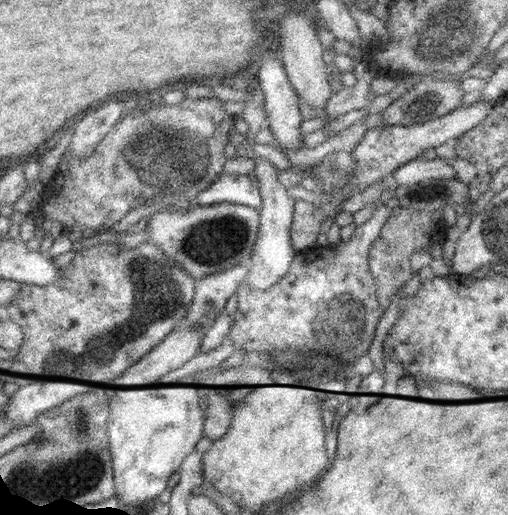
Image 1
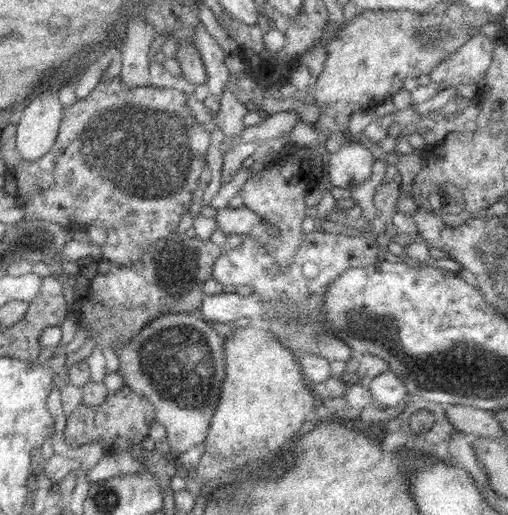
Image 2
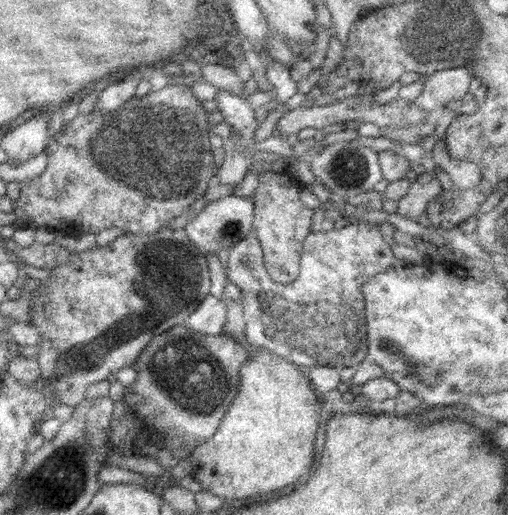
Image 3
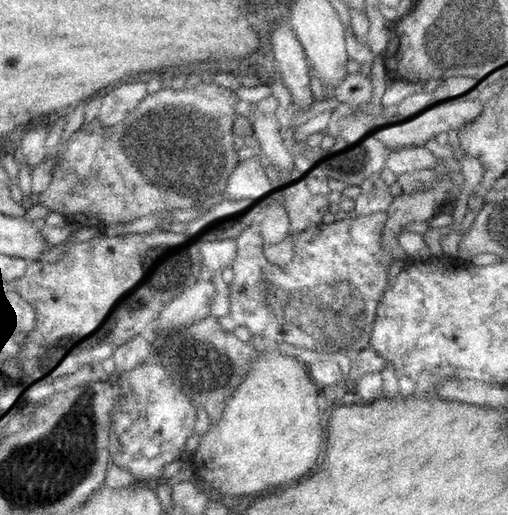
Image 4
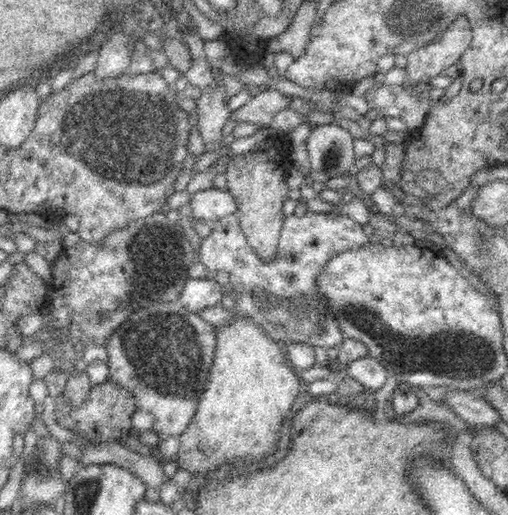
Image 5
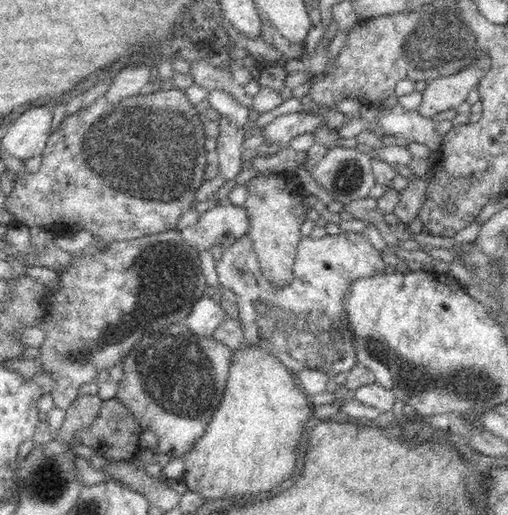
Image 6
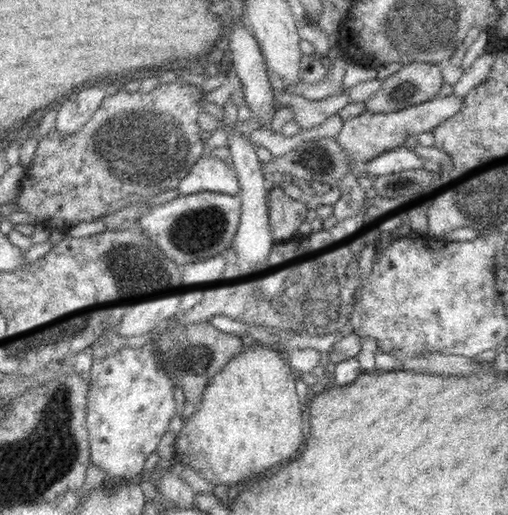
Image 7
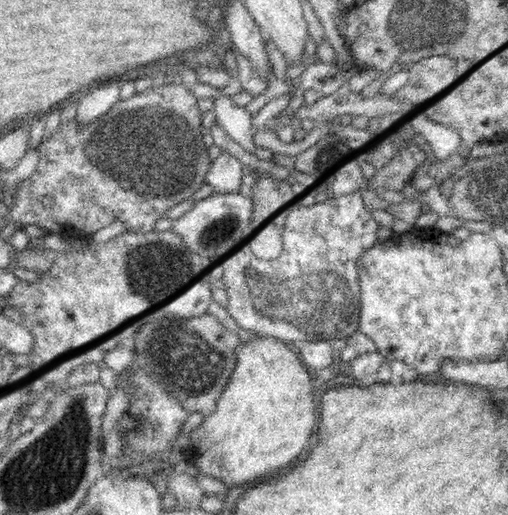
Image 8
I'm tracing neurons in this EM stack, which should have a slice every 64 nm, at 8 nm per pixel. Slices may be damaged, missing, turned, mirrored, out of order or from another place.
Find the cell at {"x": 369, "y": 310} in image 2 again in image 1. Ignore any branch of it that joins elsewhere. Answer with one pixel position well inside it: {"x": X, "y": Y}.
{"x": 457, "y": 329}

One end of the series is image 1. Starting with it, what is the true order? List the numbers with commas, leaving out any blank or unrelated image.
1, 7, 4, 8, 3, 6, 5, 2

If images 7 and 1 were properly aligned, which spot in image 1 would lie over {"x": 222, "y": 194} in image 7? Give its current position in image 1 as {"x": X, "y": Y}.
{"x": 243, "y": 206}

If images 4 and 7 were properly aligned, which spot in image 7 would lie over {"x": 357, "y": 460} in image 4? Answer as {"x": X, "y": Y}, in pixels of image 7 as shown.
{"x": 337, "y": 440}

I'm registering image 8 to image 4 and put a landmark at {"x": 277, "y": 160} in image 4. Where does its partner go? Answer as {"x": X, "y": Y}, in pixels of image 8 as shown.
{"x": 252, "y": 156}

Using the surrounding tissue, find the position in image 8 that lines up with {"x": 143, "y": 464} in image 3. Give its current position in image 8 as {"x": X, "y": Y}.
{"x": 138, "y": 448}

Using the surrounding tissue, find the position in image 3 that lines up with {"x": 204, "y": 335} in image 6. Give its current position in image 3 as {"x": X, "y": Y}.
{"x": 212, "y": 331}

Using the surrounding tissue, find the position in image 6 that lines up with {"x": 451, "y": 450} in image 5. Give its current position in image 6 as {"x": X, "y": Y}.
{"x": 456, "y": 478}

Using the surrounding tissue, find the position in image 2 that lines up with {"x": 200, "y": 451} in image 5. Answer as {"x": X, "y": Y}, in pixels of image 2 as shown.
{"x": 216, "y": 466}

